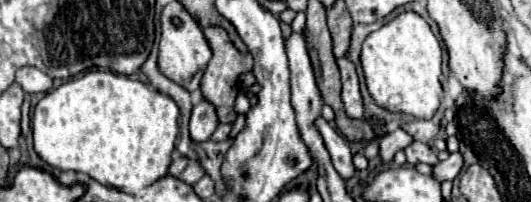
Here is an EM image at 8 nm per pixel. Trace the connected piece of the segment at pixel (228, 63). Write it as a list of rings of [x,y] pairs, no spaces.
[[[208,26],[204,28],[204,36],[208,38],[210,46],[212,46],[212,60],[204,72],[204,78],[202,78],[202,94],[206,100],[210,100],[214,106],[216,106],[216,112],[218,112],[218,118],[220,122],[234,122],[236,120],[236,110],[234,110],[234,102],[236,102],[236,96],[240,92],[240,74],[246,72],[246,70],[252,70],[254,62],[252,62],[252,56],[250,54],[240,54],[234,44],[230,42],[228,34],[224,28],[220,26]]]

